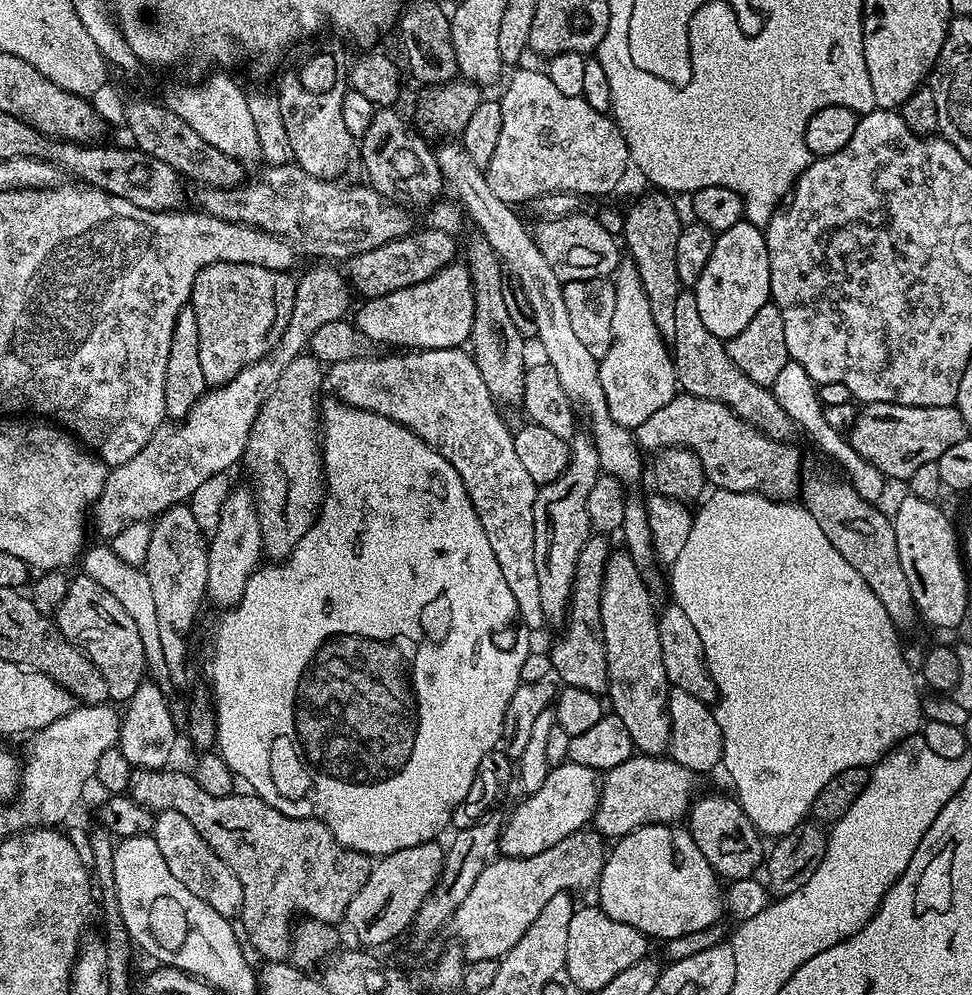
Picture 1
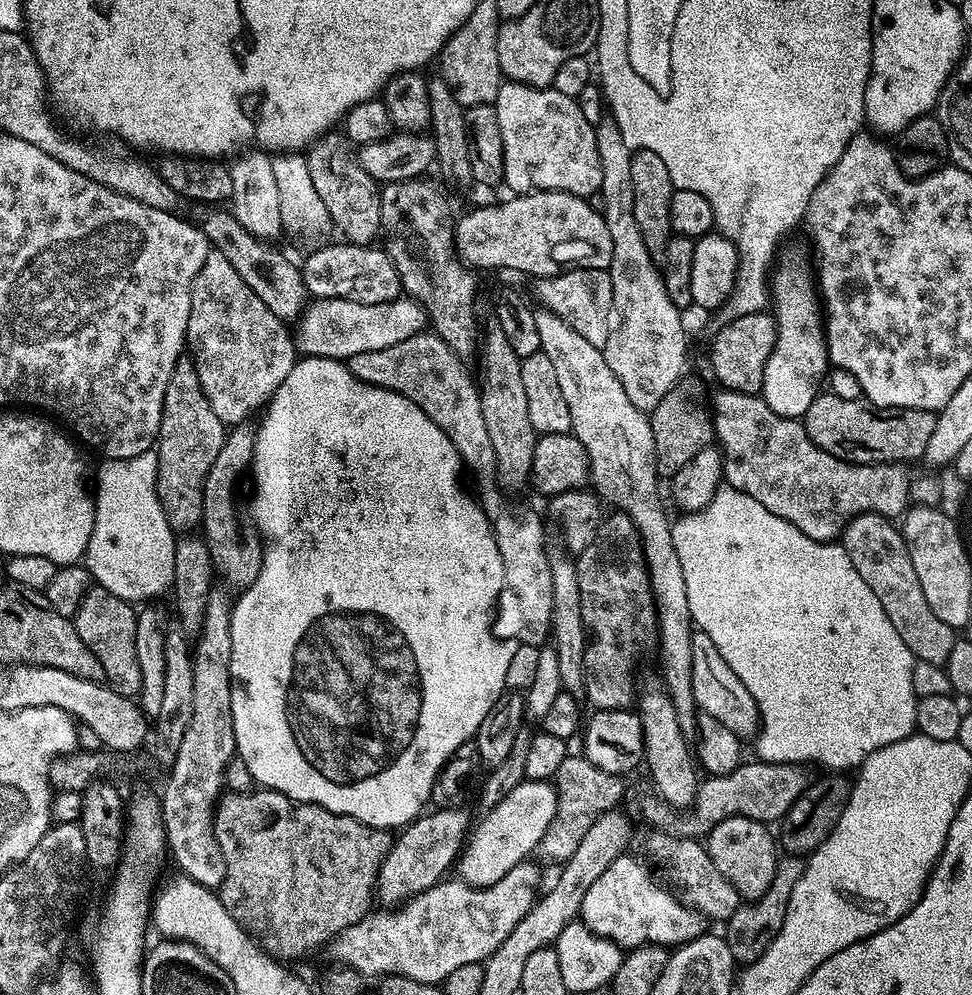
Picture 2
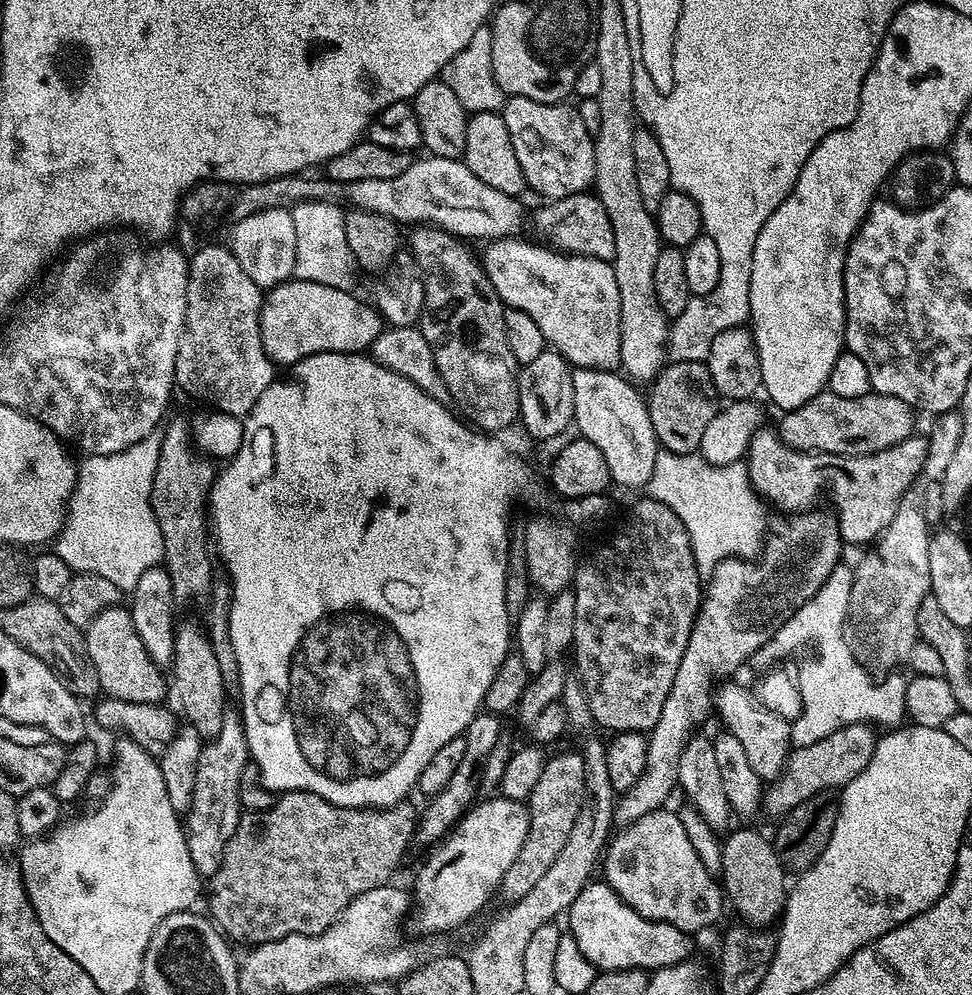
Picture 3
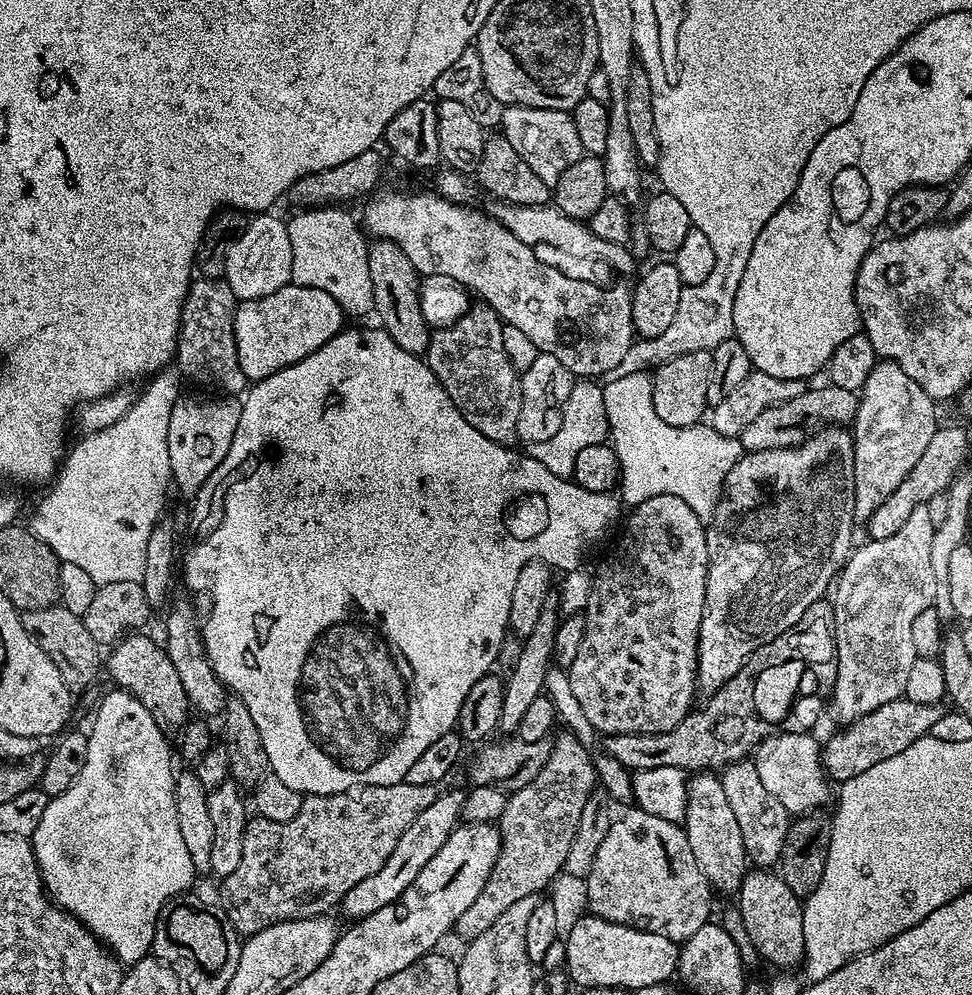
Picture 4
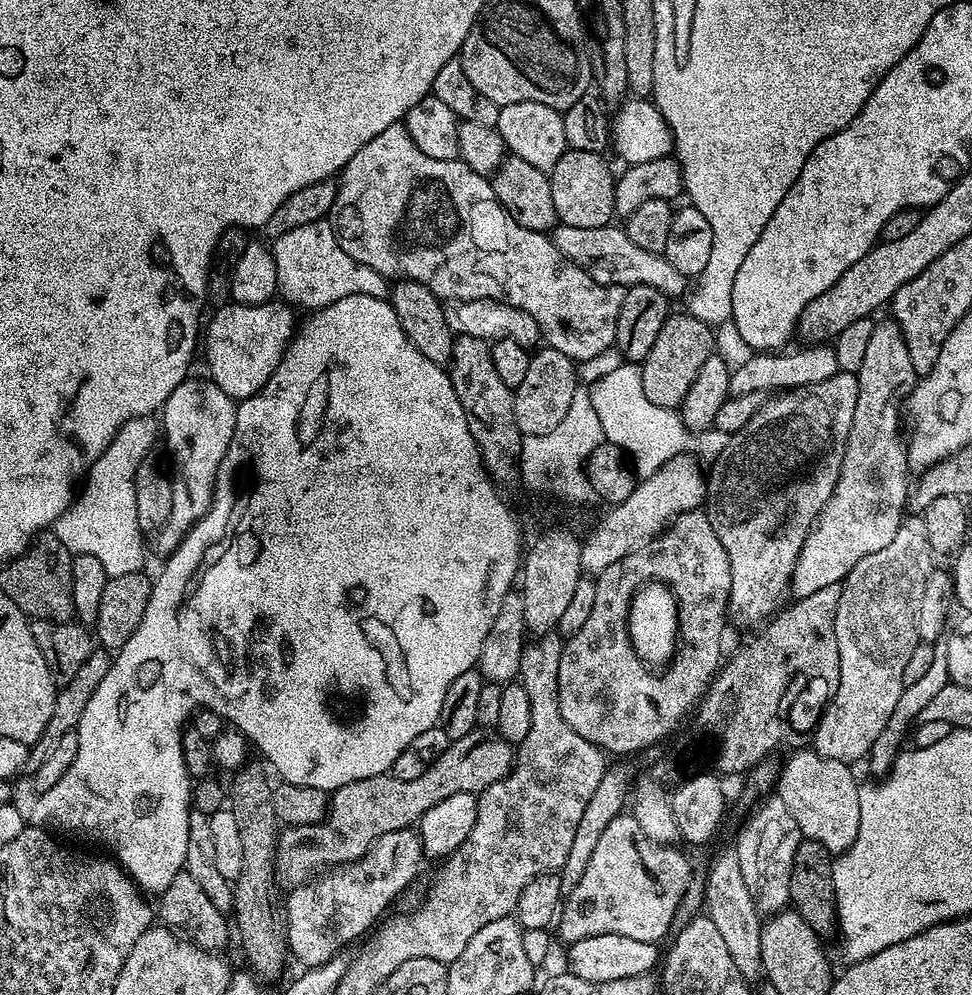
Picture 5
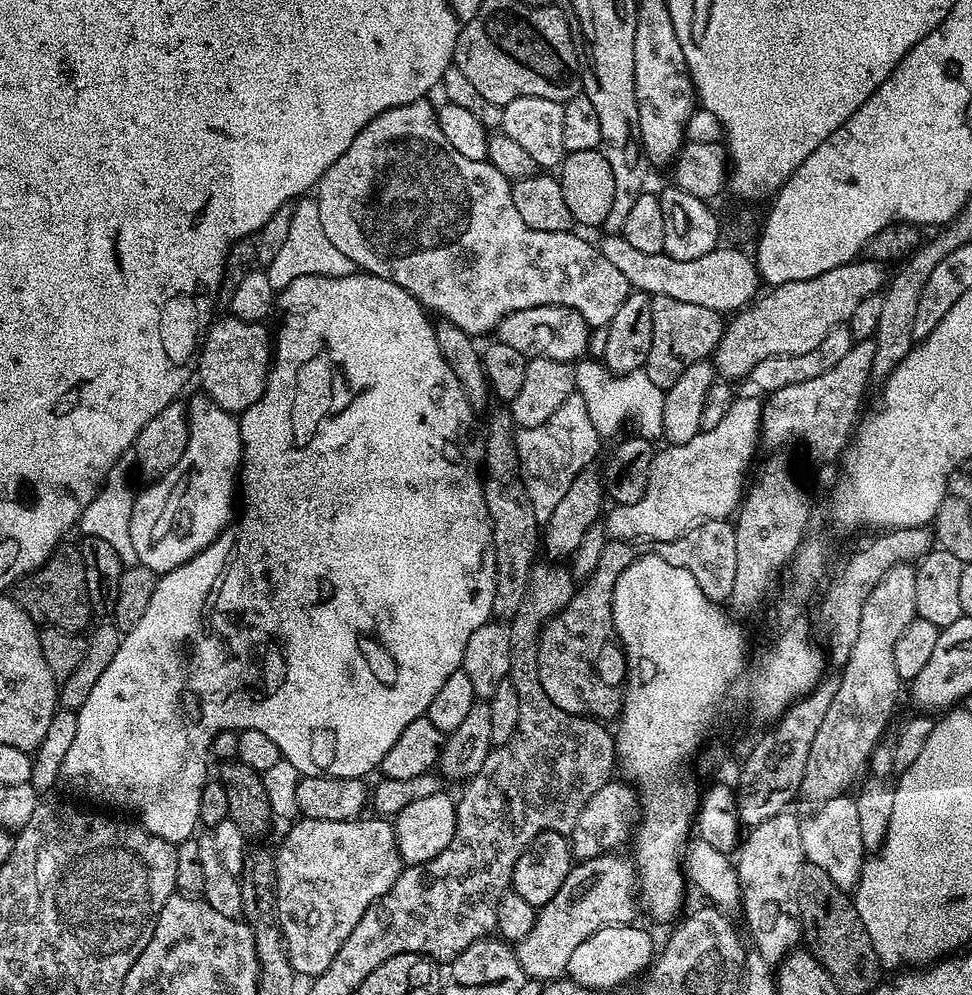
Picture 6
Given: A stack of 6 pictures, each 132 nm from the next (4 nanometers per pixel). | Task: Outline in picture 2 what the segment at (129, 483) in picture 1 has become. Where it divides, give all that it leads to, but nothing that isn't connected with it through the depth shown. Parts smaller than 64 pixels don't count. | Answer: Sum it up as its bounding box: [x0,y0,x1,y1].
[302,243,401,304]

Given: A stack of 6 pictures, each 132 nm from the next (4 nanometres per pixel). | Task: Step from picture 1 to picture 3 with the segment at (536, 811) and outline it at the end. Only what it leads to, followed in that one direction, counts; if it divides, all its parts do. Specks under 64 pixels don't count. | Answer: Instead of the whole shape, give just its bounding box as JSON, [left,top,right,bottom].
[414,794,528,932]

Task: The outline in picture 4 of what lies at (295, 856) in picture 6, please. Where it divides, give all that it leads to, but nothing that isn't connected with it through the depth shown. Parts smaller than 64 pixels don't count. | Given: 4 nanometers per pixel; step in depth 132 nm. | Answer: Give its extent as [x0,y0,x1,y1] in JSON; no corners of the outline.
[342,788,465,922]

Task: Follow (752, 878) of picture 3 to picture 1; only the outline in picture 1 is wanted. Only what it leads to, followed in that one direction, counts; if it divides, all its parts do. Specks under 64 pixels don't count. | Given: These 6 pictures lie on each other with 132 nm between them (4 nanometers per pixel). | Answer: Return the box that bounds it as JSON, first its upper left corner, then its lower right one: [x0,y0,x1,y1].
[686,795,766,882]

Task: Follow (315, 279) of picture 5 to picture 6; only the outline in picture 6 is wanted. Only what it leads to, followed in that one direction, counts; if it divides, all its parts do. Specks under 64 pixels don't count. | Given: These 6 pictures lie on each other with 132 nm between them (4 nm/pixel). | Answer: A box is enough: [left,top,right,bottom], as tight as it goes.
[266,196,356,292]

